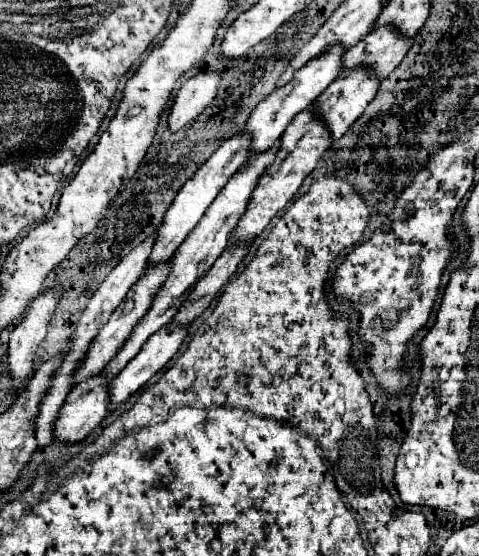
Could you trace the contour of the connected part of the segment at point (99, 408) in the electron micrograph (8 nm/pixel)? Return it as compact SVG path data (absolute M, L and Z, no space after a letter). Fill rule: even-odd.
M102 374L80 382L70 390L58 422L54 422L54 440L60 444L78 444L108 416L108 382Z

